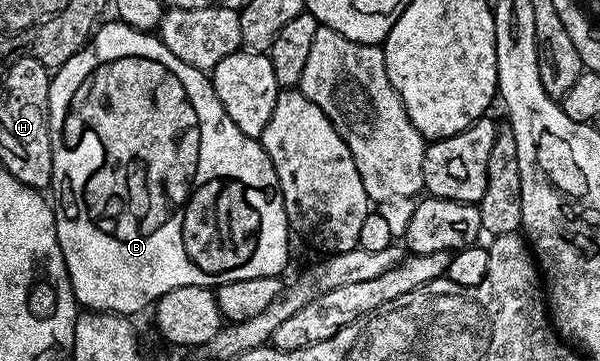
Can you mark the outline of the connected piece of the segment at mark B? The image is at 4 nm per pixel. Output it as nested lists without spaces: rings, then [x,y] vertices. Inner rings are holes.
[[[119,21],[111,22],[112,23],[106,24],[105,27],[103,27],[103,25],[97,26],[90,41],[85,43],[80,51],[74,53],[65,64],[62,64],[61,67],[54,71],[48,84],[48,132],[50,133],[50,145],[52,146],[52,185],[50,188],[50,199],[54,204],[54,210],[56,212],[58,245],[62,249],[62,257],[66,261],[66,269],[72,282],[72,292],[74,293],[77,304],[79,304],[81,308],[90,311],[108,311],[111,315],[136,317],[136,314],[138,314],[143,307],[151,308],[160,296],[170,293],[170,289],[178,289],[182,285],[198,285],[199,287],[215,289],[230,281],[246,281],[246,277],[283,276],[285,274],[283,272],[284,266],[288,263],[290,228],[288,218],[286,217],[286,209],[284,208],[282,189],[278,185],[278,173],[274,173],[274,165],[270,161],[270,157],[266,153],[264,146],[260,143],[260,140],[246,137],[246,133],[242,133],[242,129],[238,129],[238,125],[234,125],[234,121],[230,121],[226,109],[222,109],[222,105],[218,101],[218,97],[212,88],[209,76],[205,74],[205,72],[186,65],[186,61],[178,61],[178,57],[174,57],[174,53],[170,53],[170,49],[166,49],[164,42],[155,34],[147,31],[136,31],[130,25]]]

